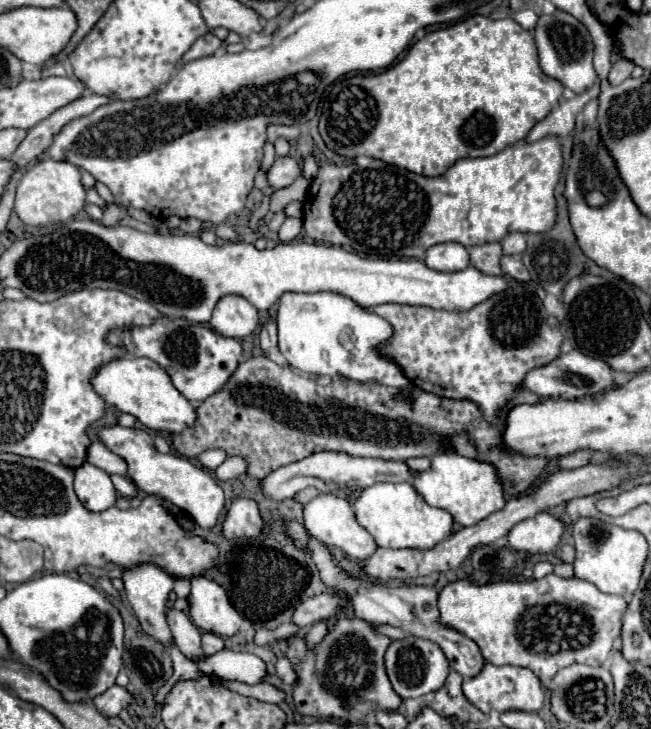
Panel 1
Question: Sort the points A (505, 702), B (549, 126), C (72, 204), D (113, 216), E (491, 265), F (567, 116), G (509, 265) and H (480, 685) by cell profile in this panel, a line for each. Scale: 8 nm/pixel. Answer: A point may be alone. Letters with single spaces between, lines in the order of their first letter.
A H
B F
C
D
E
G

